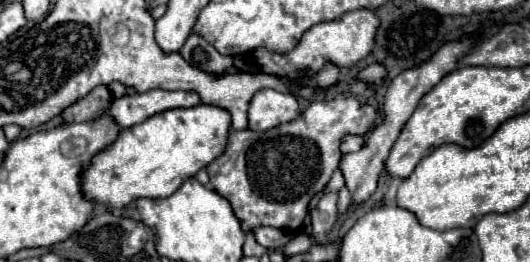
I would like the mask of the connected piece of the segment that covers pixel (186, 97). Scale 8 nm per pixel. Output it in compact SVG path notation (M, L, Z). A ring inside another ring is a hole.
M153 89L147 93L137 95L125 95L121 99L113 99L109 107L109 115L117 119L117 123L127 129L137 123L143 123L151 115L177 109L177 107L195 107L201 99L195 91L165 91L165 89Z

